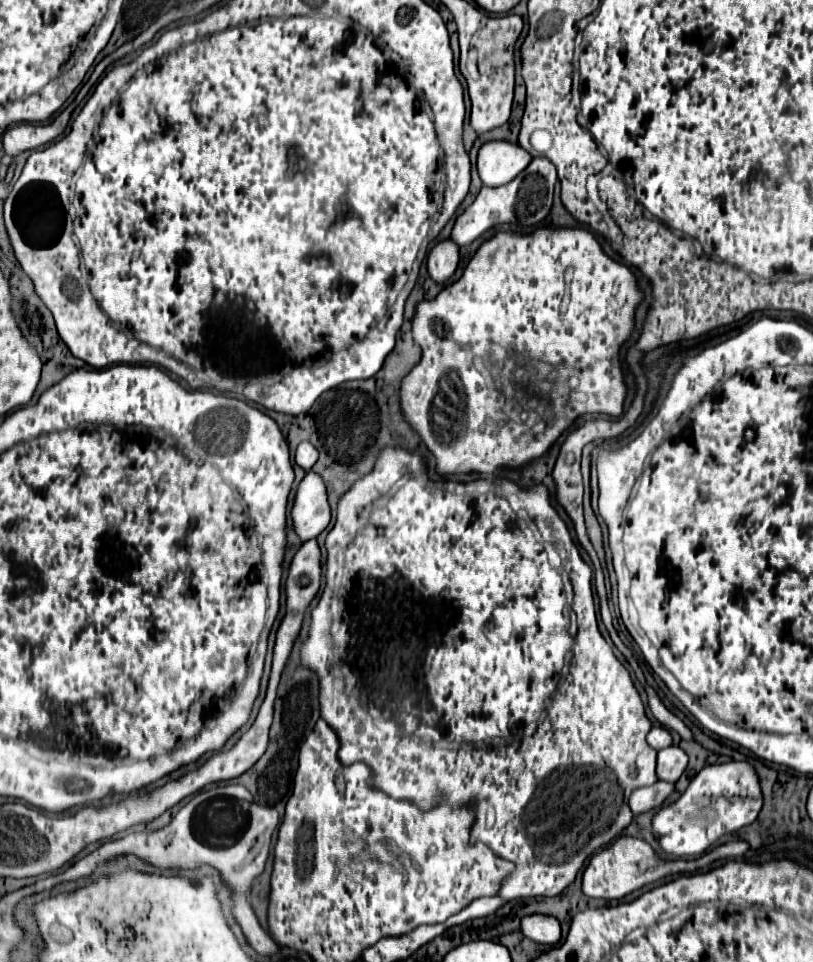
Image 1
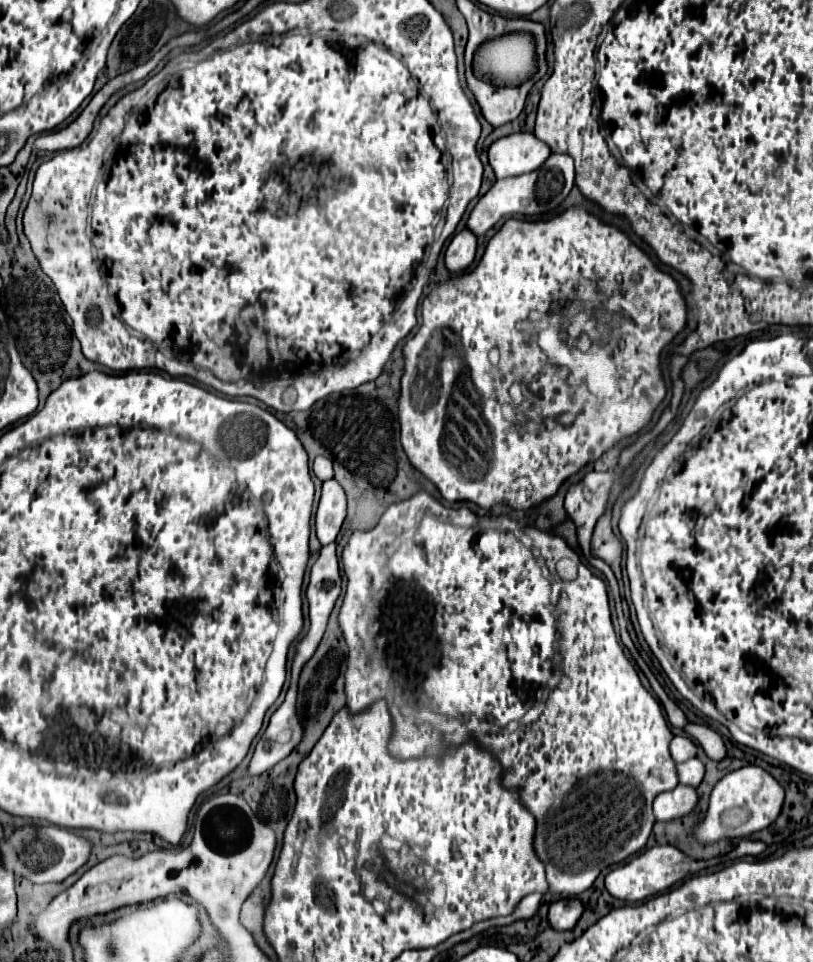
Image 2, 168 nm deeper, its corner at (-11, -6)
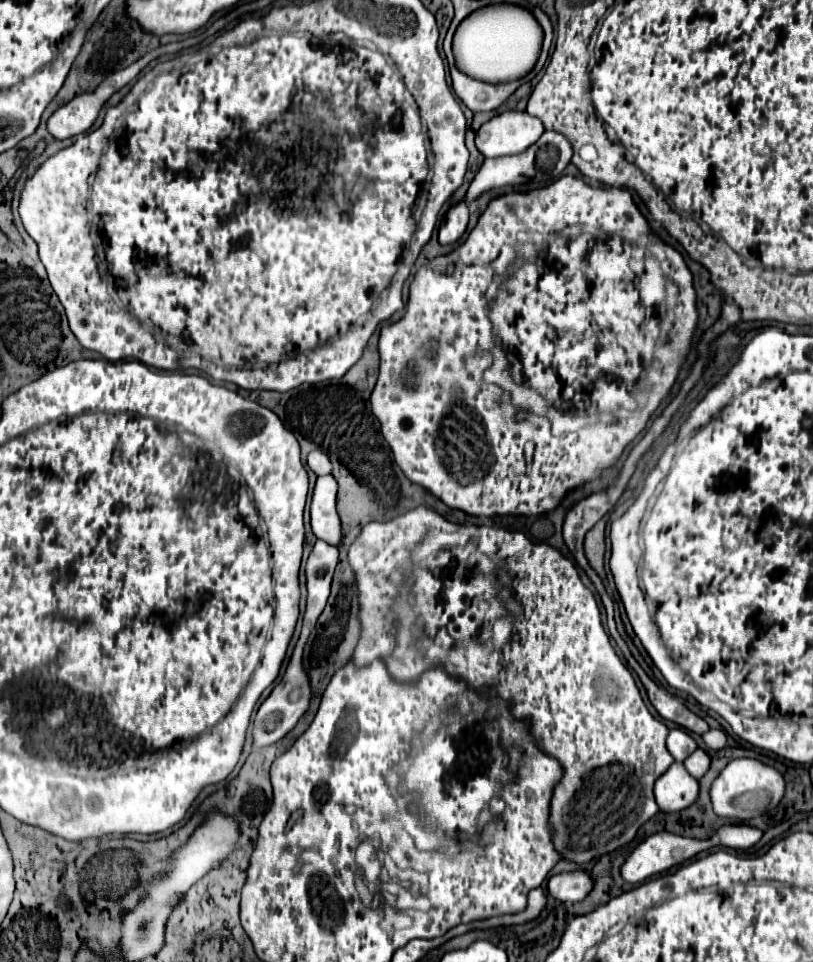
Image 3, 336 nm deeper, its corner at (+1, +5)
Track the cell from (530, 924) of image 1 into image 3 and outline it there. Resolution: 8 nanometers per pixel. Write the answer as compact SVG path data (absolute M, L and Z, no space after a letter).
M582 869L554 875L548 881L548 893L556 901L582 901L592 891L592 887L592 877Z

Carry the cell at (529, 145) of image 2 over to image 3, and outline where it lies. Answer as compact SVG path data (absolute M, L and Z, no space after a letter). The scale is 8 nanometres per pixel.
M504 111L494 115L476 133L476 147L484 157L504 157L526 151L540 139L544 125L526 111Z

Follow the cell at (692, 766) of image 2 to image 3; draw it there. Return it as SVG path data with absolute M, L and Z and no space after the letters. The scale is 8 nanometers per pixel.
M696 749L694 755L690 755L690 757L684 761L684 765L686 765L686 769L688 769L688 773L690 773L692 777L702 779L704 773L710 769L710 755L708 755L706 751L702 751L702 749Z

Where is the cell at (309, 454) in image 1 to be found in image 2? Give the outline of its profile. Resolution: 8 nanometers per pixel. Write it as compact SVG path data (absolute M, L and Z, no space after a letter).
M316 456L314 464L312 464L312 470L322 482L330 480L332 478L332 460L326 458L326 456Z

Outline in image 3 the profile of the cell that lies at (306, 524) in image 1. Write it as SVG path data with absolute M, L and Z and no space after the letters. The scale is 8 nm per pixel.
M332 475L318 477L310 505L312 531L330 545L340 545L342 541L342 523L336 513L336 489L338 483Z

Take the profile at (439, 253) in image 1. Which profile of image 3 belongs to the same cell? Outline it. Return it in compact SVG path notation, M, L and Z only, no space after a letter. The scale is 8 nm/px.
M464 201L452 205L446 213L446 217L442 219L442 225L440 225L440 243L442 245L450 245L450 243L456 243L462 233L466 231L466 225L468 225L468 205Z

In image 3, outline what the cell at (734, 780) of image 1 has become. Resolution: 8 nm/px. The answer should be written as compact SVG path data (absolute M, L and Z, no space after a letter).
M756 759L730 761L710 789L710 797L712 797L716 815L728 817L728 819L740 819L740 821L758 817L758 815L766 813L768 809L778 807L784 793L786 793L786 781L784 781L782 773Z

